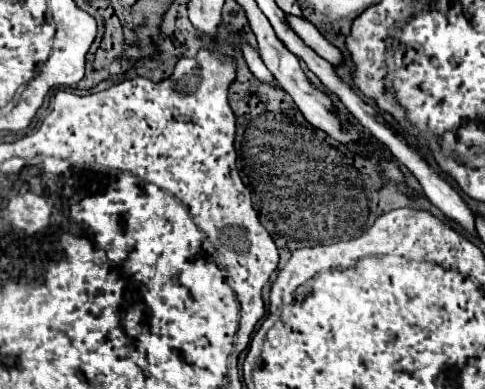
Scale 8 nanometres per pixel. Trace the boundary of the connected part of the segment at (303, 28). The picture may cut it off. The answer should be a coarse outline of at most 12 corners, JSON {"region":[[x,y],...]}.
{"region":[[288,16],[288,24],[332,66],[344,64],[342,52],[314,24]]}

